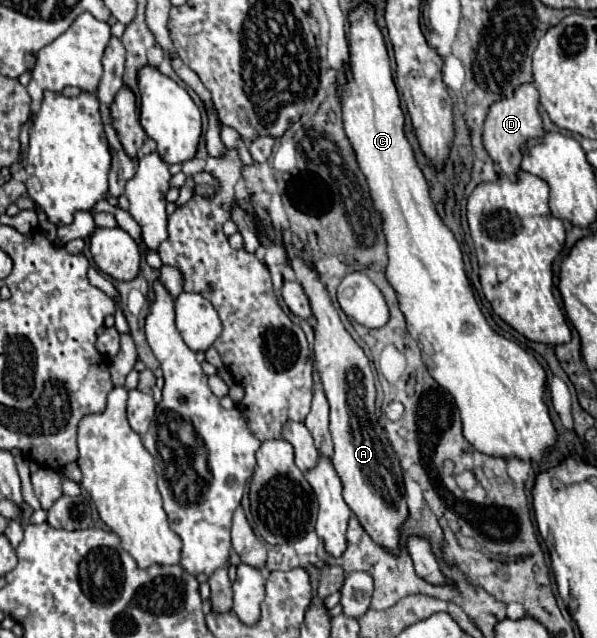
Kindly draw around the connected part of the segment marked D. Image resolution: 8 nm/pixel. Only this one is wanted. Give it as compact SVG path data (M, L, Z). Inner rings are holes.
M521 83L509 99L495 101L485 117L483 123L483 145L491 159L501 167L505 175L511 175L515 179L519 171L519 159L521 159L521 145L525 145L527 139L543 135L543 123L539 115L539 93L533 83Z

